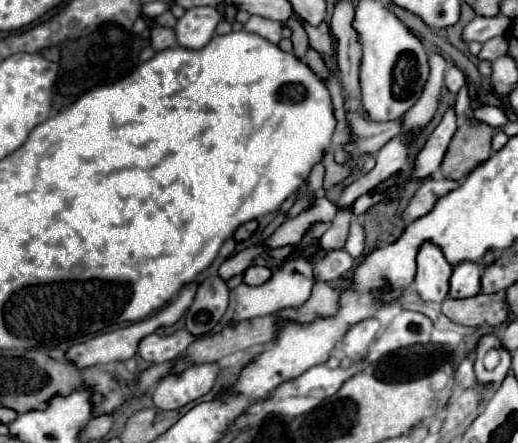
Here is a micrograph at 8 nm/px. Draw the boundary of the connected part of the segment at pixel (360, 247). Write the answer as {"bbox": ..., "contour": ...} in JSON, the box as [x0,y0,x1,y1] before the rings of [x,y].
{"bbox":[344,219,364,259],"contour":[[[352,219],[352,225],[348,229],[348,241],[344,245],[344,251],[348,251],[354,259],[362,255],[364,251],[364,229],[358,223],[358,219]]]}

